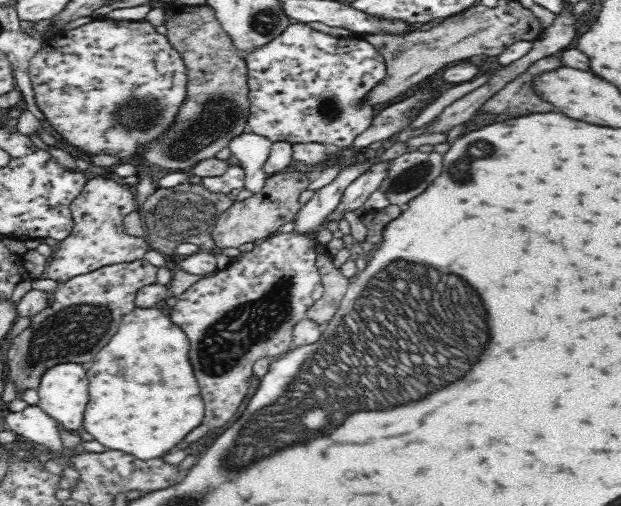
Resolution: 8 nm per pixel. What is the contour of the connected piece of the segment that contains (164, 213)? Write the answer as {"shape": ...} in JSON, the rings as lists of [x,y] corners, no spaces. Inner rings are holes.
{"shape":[[[179,184],[176,189],[157,187],[142,204],[144,224],[147,230],[150,249],[161,254],[175,255],[174,249],[178,243],[189,241],[200,247],[199,251],[213,249],[214,241],[210,233],[215,226],[217,214],[233,205],[233,197],[227,193],[215,193],[205,189],[201,184]],[[156,214],[156,216],[154,215]]]}

